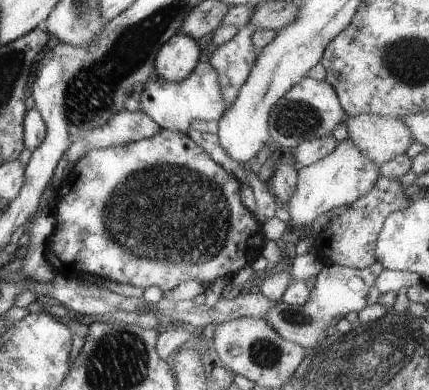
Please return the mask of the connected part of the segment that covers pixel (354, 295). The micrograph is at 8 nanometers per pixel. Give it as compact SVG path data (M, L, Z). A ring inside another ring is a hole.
M379 262L363 269L325 263L316 275L314 286L310 288L308 302L292 305L279 300L264 318L275 328L275 331L279 332L283 339L299 344L306 350L311 349L327 337L327 327L336 324L350 311L359 313L368 305L369 289L374 286L376 277L383 270L384 267Z

